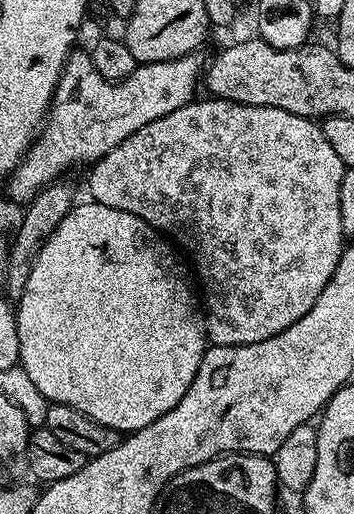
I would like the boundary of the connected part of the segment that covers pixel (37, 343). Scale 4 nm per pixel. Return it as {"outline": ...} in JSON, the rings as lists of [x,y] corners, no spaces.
{"outline":[[[97,203],[89,204],[75,204],[70,214],[60,223],[60,227],[56,227],[50,238],[42,242],[42,250],[36,255],[34,266],[28,275],[28,283],[21,297],[17,298],[20,365],[50,403],[76,407],[76,411],[96,419],[96,423],[104,423],[104,427],[112,427],[120,435],[129,435],[148,427],[148,423],[156,423],[160,415],[168,415],[168,411],[172,411],[172,407],[176,407],[176,403],[184,399],[184,391],[192,387],[192,379],[196,379],[196,371],[208,348],[206,319],[195,282],[188,272],[187,262],[163,234],[144,223],[144,219],[128,215],[128,211],[116,211],[116,207],[104,207]]]}

